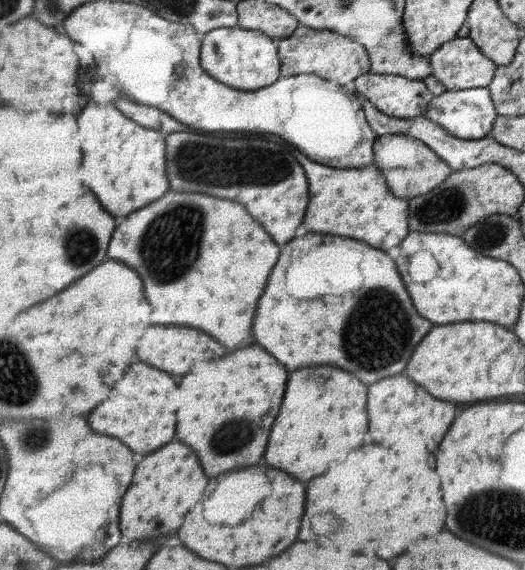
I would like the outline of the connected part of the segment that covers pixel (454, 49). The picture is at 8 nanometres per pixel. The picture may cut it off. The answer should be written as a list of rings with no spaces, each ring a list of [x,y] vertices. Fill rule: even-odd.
[[[468,37],[443,42],[429,55],[432,77],[446,91],[485,87],[493,78],[496,64],[487,59]]]

